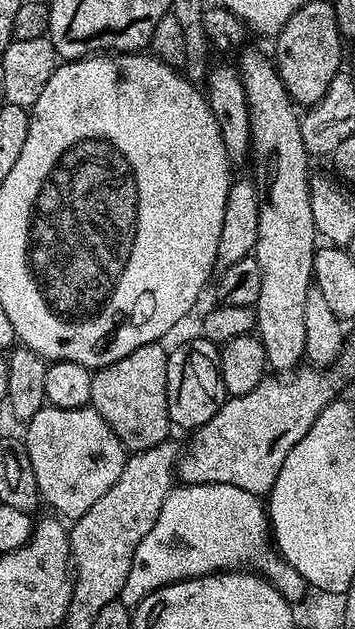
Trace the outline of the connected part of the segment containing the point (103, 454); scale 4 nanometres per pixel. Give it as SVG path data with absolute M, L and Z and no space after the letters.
M43 406L43 408L28 421L25 428L26 436L24 435L24 443L26 445L26 449L28 450L28 458L32 458L32 471L36 473L36 486L38 487L39 497L41 497L45 503L47 500L47 502L55 508L51 509L53 509L55 513L61 514L67 521L73 522L78 520L85 512L92 510L92 505L96 503L99 498L104 498L104 494L108 494L108 490L112 486L112 482L116 482L116 478L120 478L120 474L126 465L126 458L128 455L126 447L122 445L120 438L116 438L116 434L108 426L108 422L104 422L104 418L100 418L100 414L92 406L77 408L76 410L64 410L63 408Z

